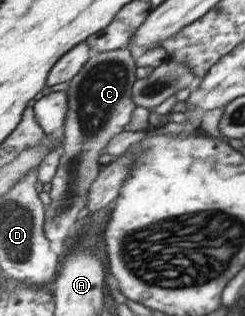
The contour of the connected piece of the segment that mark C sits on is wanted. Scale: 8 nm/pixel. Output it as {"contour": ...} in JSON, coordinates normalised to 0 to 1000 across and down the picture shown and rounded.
{"contour":[[[522,152],[376,165],[359,196],[282,253],[278,354],[253,424],[257,487],[233,544],[204,576],[208,642],[184,652],[180,741],[204,766],[265,766],[302,706],[355,652],[367,585],[412,544],[416,475],[473,424],[506,418],[559,335],[539,316],[559,209]]]}

